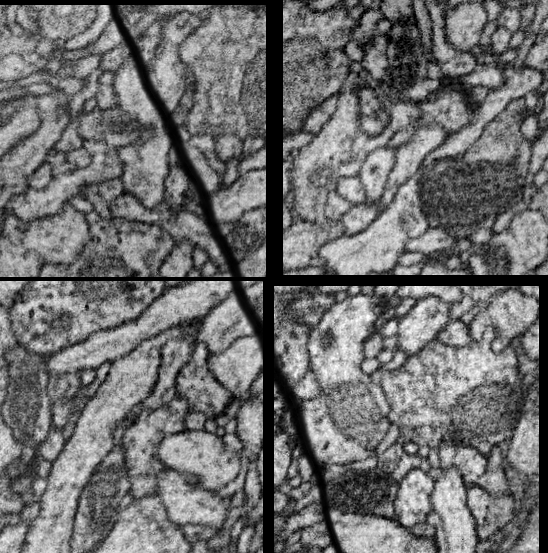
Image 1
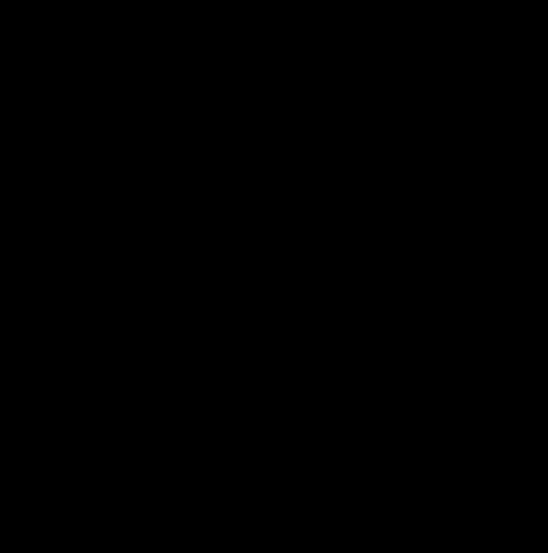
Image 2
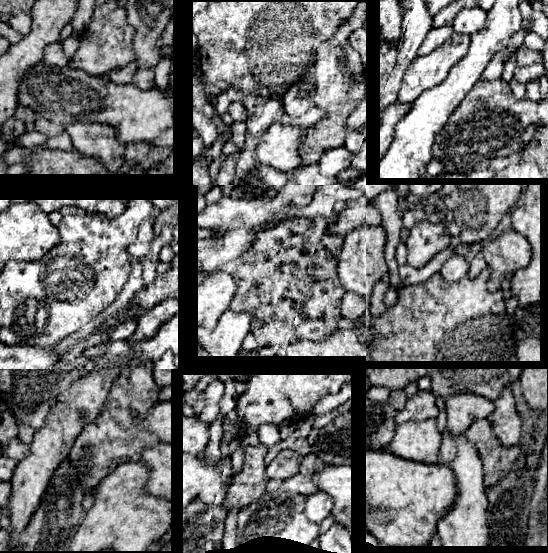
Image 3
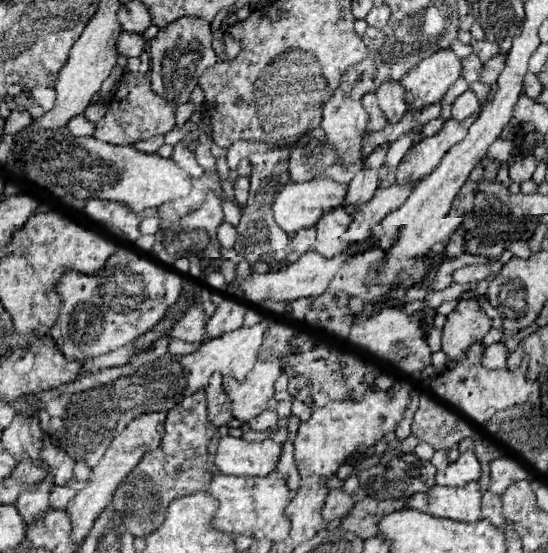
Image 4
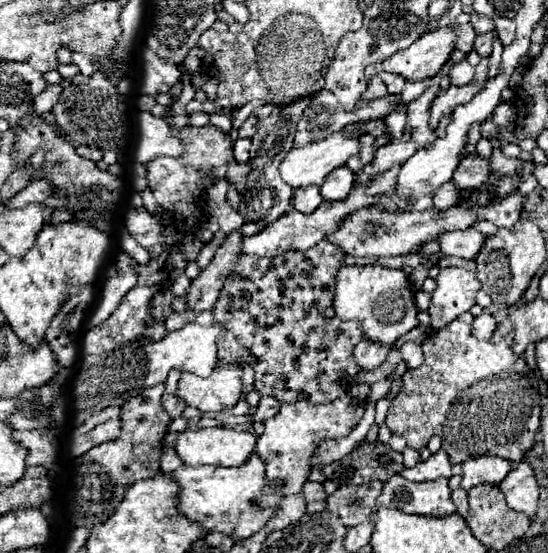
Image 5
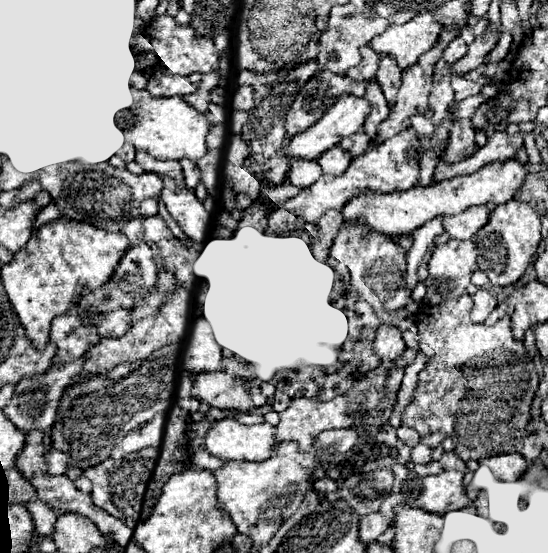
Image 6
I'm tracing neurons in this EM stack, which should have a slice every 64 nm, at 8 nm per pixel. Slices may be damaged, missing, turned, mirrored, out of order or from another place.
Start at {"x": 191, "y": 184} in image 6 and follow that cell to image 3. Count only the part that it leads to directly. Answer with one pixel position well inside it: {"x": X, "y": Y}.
{"x": 135, "y": 152}

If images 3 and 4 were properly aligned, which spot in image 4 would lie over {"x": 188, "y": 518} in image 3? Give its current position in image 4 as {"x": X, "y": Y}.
{"x": 243, "y": 544}

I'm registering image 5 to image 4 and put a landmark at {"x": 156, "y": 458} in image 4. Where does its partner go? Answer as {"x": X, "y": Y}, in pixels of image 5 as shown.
{"x": 107, "y": 447}

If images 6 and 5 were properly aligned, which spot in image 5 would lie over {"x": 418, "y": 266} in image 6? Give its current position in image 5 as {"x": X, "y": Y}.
{"x": 422, "y": 290}

